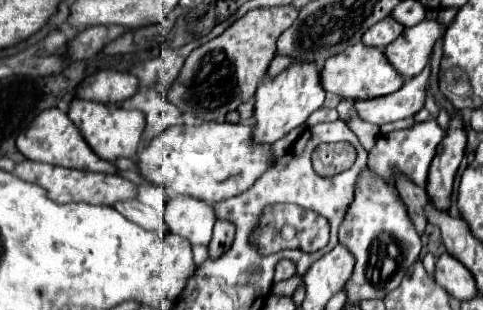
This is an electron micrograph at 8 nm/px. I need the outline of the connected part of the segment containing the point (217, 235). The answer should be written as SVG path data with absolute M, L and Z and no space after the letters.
M218 219L216 225L214 225L214 235L212 235L212 241L208 245L210 249L210 257L220 257L234 241L234 223L226 221L226 219Z

